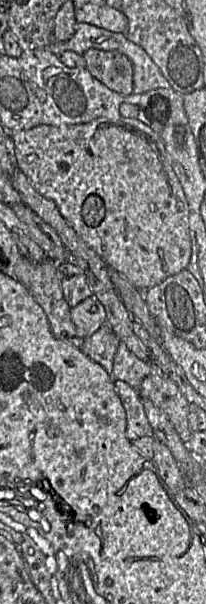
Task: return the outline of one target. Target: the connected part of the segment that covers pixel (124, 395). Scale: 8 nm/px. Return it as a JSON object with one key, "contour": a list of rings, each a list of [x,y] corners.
{"contour":[[[114,381],[116,392],[126,411],[126,436],[130,441],[152,435],[152,427],[148,421],[142,399],[137,389],[122,381]]]}

